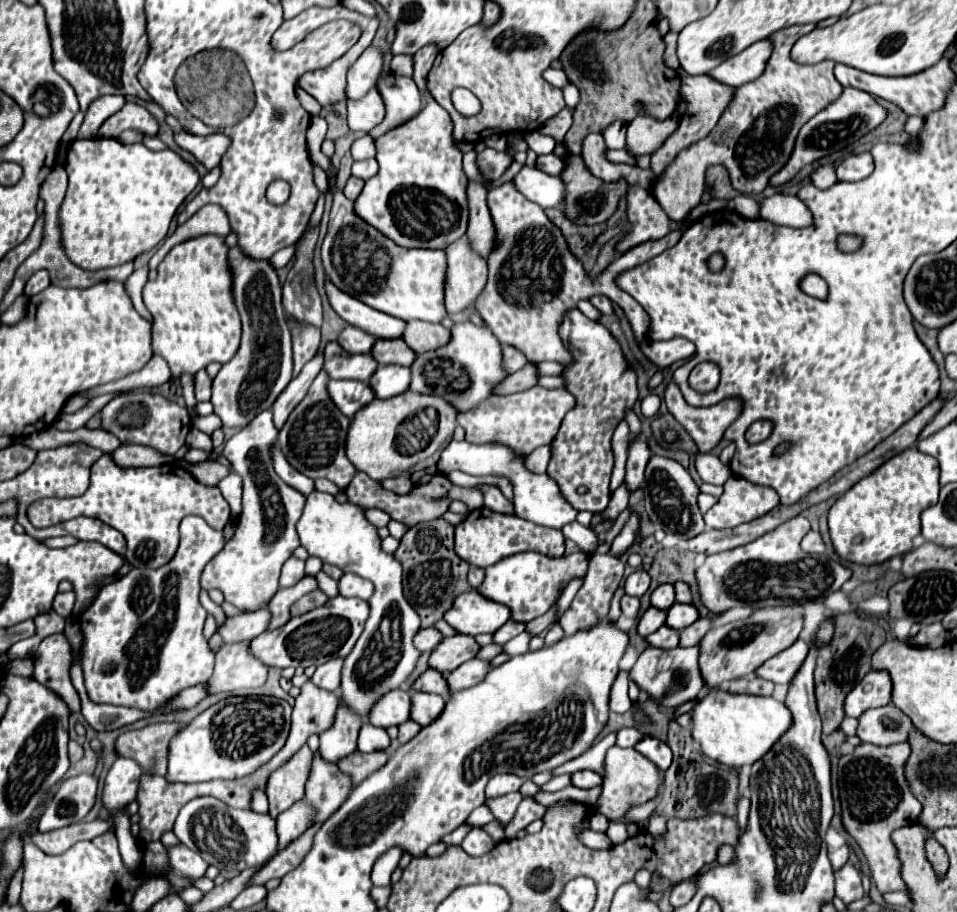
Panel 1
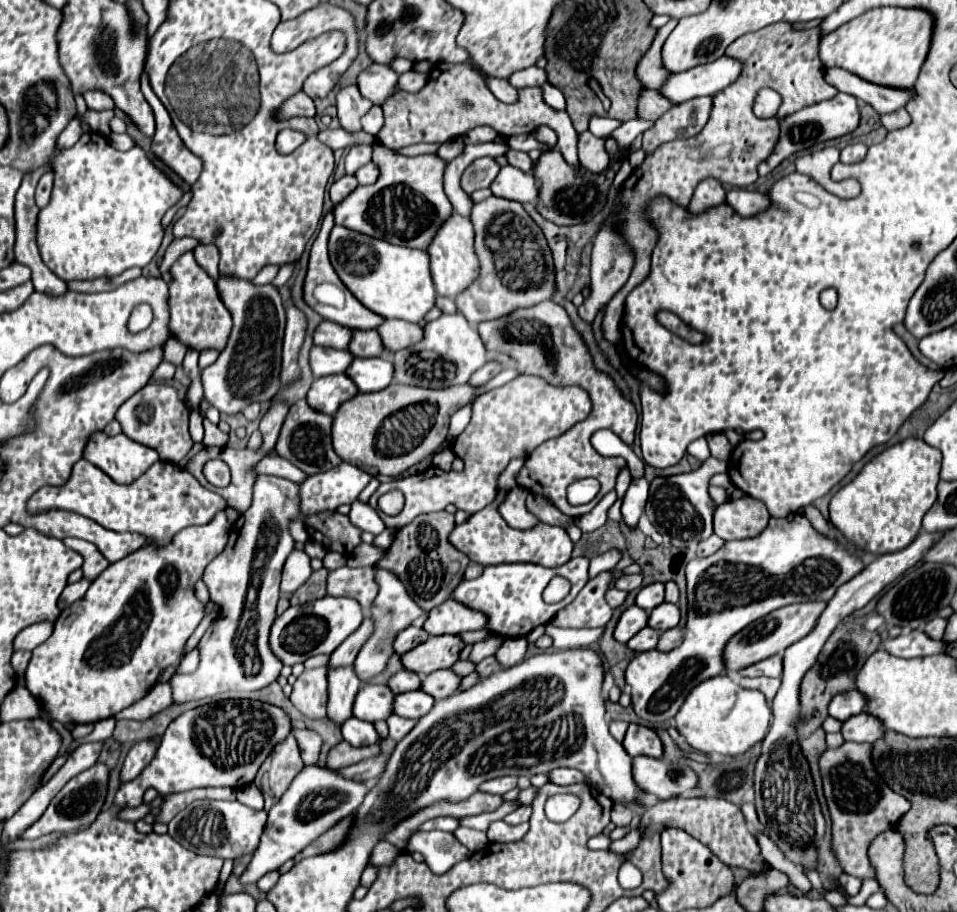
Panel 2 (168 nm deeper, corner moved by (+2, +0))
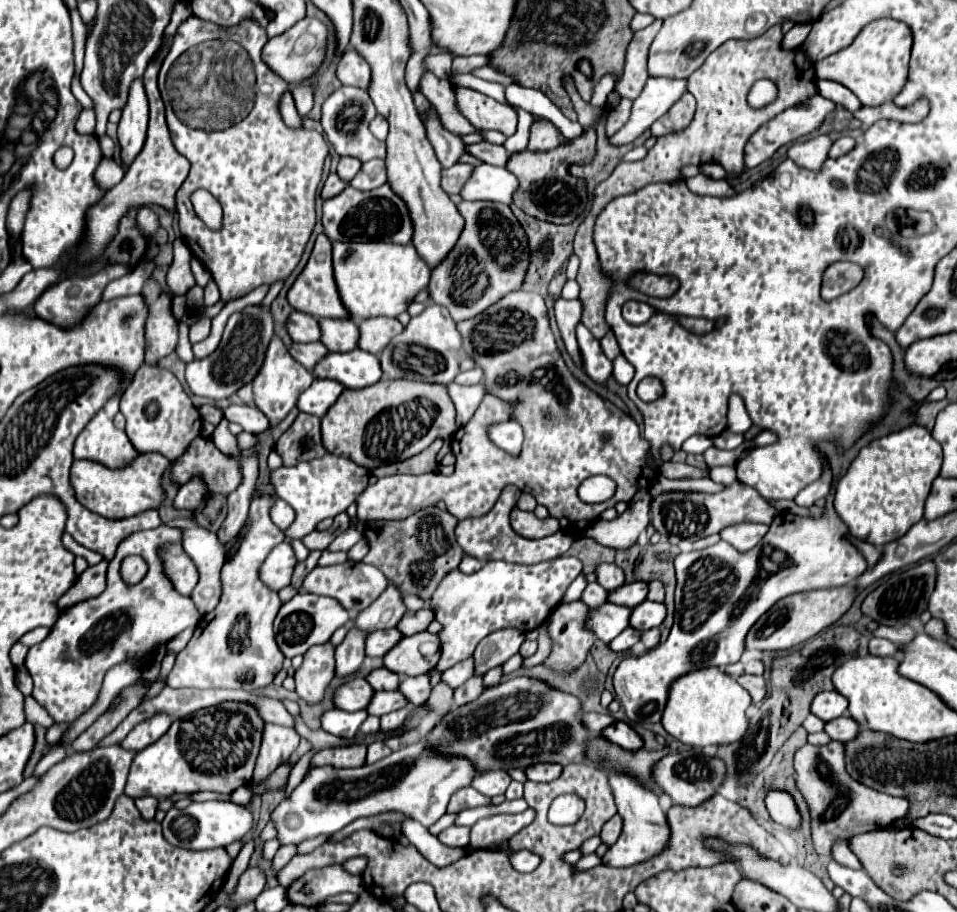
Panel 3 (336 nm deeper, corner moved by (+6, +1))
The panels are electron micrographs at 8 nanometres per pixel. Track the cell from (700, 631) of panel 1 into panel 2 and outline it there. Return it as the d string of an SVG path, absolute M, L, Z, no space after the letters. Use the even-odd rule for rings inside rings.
M681 628L665 630L665 632L661 632L657 650L661 650L661 652L671 652L671 648L677 648L677 646L679 646L679 640L683 640L683 630L681 630Z

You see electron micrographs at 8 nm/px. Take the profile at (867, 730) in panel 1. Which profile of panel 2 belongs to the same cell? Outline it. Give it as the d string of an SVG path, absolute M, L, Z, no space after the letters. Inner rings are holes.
M861 712L843 722L841 734L849 742L871 742L873 744L875 740L879 740L879 736L883 736L883 724L879 724L879 720L875 720L869 712Z

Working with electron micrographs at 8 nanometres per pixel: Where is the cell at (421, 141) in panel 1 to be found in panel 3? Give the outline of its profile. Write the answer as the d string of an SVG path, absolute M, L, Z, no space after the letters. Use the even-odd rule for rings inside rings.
M387 183L375 191L357 191L353 187L345 187L343 193L339 193L333 199L327 199L323 203L323 219L321 221L323 221L325 235L331 241L389 241L389 243L405 245L405 243L411 243L411 233L413 233L413 225L411 225L411 219L409 219L403 199L397 197Z

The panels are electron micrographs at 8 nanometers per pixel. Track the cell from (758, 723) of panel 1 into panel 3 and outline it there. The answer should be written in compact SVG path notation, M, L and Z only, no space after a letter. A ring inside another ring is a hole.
M705 667L689 671L671 683L667 707L661 717L663 729L685 745L725 745L739 741L747 731L747 707L751 705L749 693L719 667Z

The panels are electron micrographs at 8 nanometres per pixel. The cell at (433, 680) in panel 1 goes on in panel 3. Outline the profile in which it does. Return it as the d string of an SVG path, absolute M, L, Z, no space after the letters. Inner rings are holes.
M385 667L373 669L365 679L367 679L367 683L369 683L375 691L395 691L395 689L399 687L399 675L391 673L391 671L385 669Z

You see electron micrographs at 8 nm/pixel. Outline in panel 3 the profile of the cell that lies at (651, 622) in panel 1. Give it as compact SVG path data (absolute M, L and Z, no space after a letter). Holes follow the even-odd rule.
M603 603L595 609L589 609L585 629L593 631L593 635L597 639L601 639L603 643L609 643L625 627L629 627L629 615L631 615L631 609L627 609L627 607Z

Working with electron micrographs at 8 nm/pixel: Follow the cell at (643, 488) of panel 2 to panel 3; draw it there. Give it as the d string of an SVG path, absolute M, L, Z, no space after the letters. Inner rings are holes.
M641 489L623 515L613 521L597 519L593 525L587 527L585 535L591 537L595 543L611 547L615 551L629 549L637 541L639 533L645 531L645 527L649 525L649 503L649 491Z

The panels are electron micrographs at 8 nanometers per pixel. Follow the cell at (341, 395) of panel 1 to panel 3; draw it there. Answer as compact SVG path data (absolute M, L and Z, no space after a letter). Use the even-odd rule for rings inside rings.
M315 379L309 389L305 389L297 399L297 409L315 417L323 417L327 409L337 401L345 387L337 381Z

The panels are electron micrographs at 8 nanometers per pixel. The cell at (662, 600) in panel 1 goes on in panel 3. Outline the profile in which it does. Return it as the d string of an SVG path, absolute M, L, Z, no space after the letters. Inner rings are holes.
M635 581L635 583L623 583L623 587L617 587L615 591L607 593L607 601L613 605L623 605L623 607L637 607L647 599L647 583Z

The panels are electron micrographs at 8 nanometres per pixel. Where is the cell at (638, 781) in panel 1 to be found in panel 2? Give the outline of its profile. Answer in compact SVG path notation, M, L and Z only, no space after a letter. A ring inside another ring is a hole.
M647 756L633 758L631 772L635 776L635 784L639 784L645 794L653 794L659 800L685 794L697 784L697 776L687 764L671 764Z

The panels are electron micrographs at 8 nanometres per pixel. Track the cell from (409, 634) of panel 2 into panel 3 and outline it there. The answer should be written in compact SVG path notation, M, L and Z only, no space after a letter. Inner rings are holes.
M387 629L387 631L371 631L365 641L365 655L369 657L383 657L393 645L399 643L403 635L397 629Z

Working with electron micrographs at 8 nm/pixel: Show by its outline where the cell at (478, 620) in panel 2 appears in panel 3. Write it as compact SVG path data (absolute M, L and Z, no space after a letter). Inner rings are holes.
M431 609L407 611L403 615L403 619L397 623L397 631L401 631L403 635L415 635L419 631L425 631L431 621L433 621L433 611Z

